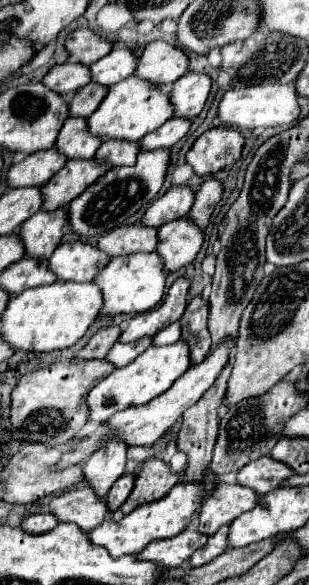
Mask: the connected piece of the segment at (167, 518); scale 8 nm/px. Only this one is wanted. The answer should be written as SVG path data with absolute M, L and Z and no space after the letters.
M208 471L204 485L198 485L198 483L190 483L190 485L178 483L166 497L136 507L132 513L124 515L120 521L106 519L102 525L98 525L98 527L94 527L92 531L88 531L88 539L90 539L94 545L106 547L112 557L136 555L136 553L140 553L148 543L157 539L174 537L178 535L180 531L184 531L184 529L188 527L188 523L192 521L192 517L196 515L196 511L200 509L200 505L204 503L204 499L212 493L212 489L208 489L208 487L212 487L212 481L214 481L214 475Z

